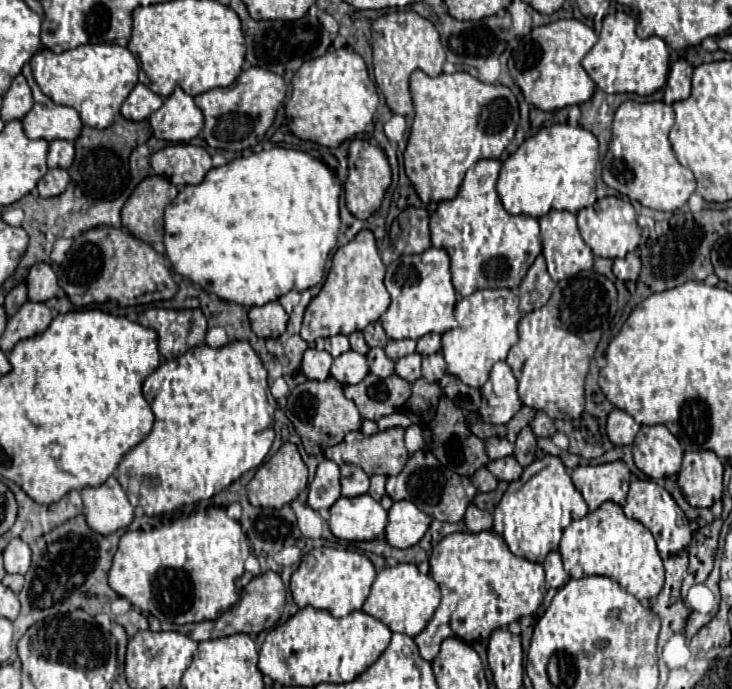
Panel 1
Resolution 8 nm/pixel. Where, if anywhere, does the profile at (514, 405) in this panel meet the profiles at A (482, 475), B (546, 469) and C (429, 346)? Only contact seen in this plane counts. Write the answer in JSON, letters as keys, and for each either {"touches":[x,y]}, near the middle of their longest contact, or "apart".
{"A":"apart","B":"apart","C":"apart"}

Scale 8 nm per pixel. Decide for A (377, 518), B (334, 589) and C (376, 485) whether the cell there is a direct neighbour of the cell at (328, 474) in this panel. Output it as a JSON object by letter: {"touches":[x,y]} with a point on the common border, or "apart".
{"A":{"touches":[334,501]},"B":"apart","C":"apart"}

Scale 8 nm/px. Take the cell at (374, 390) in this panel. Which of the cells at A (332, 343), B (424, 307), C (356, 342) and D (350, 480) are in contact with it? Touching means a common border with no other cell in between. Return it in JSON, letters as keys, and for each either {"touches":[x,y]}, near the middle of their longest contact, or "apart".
{"A":"apart","B":"apart","C":"apart","D":"apart"}

